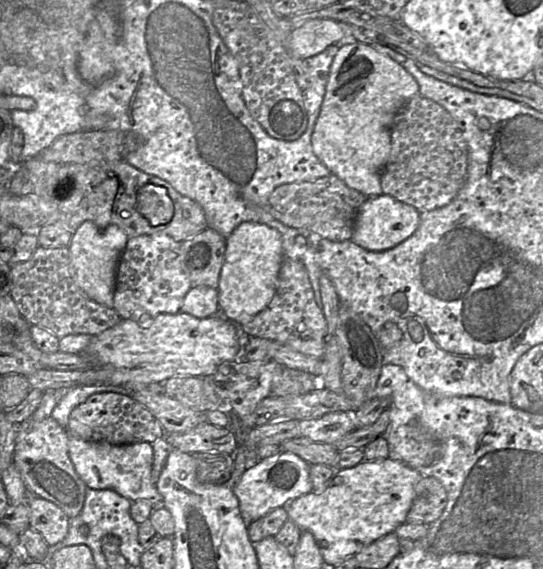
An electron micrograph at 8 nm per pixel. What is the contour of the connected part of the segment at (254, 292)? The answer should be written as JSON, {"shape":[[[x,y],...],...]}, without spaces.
{"shape":[[[243,222],[227,237],[225,260],[221,269],[218,294],[223,316],[237,325],[244,325],[262,311],[273,298],[283,262],[283,244],[274,228]]]}

